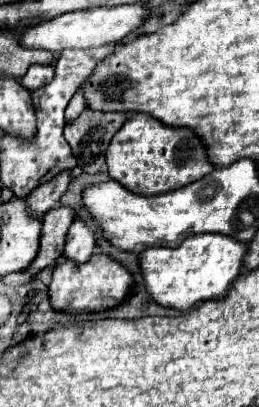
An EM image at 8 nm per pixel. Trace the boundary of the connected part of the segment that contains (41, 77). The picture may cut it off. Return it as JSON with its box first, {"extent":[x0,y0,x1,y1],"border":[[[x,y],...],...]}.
{"extent":[19,65,55,91],"border":[[[31,65],[29,71],[19,79],[19,83],[21,83],[27,91],[39,89],[41,85],[47,85],[47,83],[53,79],[53,71],[55,71],[53,65]]]}

